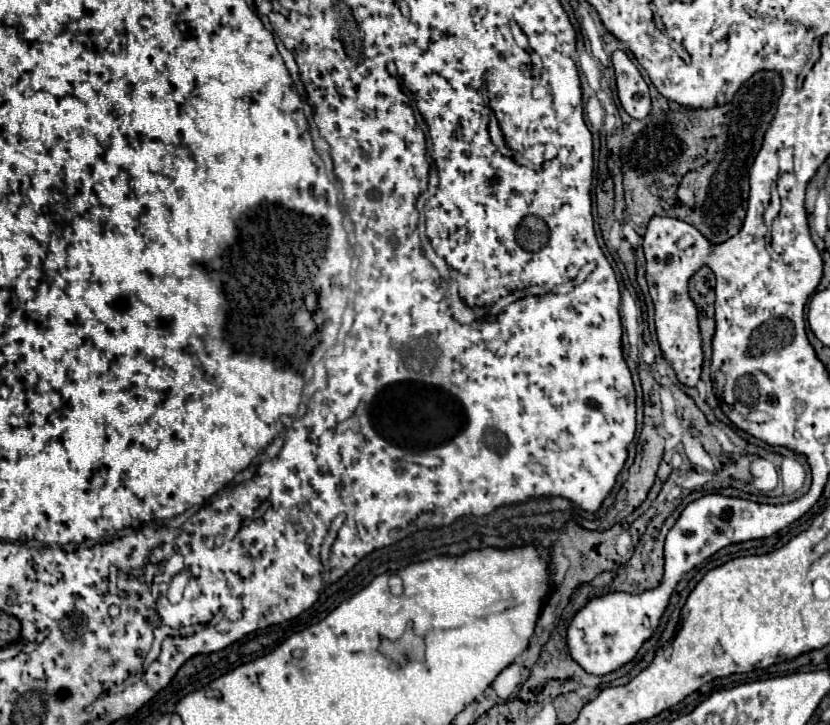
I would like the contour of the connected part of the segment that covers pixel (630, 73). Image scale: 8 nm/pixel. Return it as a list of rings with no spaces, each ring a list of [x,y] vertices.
[[[615,50],[611,56],[617,78],[617,94],[631,118],[645,118],[651,110],[651,94],[641,72],[623,50]]]

